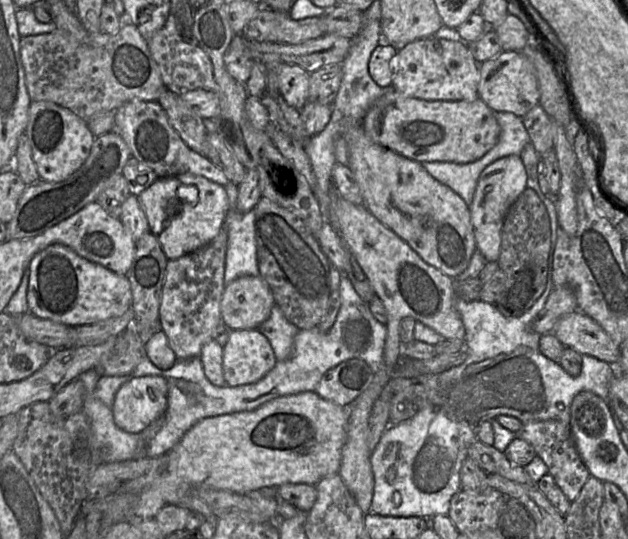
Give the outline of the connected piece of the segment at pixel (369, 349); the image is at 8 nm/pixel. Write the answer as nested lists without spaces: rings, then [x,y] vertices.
[[[341,273],[340,275],[340,308],[332,327],[325,333],[321,332],[317,327],[309,330],[299,330],[294,336],[292,352],[290,356],[282,361],[277,361],[275,366],[259,381],[246,385],[239,386],[215,386],[205,376],[203,365],[199,357],[192,357],[188,359],[177,359],[174,365],[167,370],[156,367],[148,357],[144,357],[142,361],[134,368],[134,370],[123,376],[100,376],[95,388],[96,397],[101,400],[107,407],[111,408],[115,395],[119,388],[134,377],[143,376],[162,376],[166,379],[168,384],[168,404],[165,411],[165,419],[162,427],[156,435],[150,440],[146,447],[143,448],[143,455],[137,454],[138,457],[156,458],[166,454],[172,447],[174,447],[183,435],[198,421],[203,418],[215,417],[219,415],[231,414],[242,411],[250,411],[258,408],[262,404],[275,399],[277,397],[298,394],[306,391],[315,391],[315,388],[323,376],[329,369],[335,367],[339,363],[352,358],[358,358],[367,363],[373,373],[376,371],[376,362],[374,360],[375,354],[382,352],[385,346],[385,339],[387,335],[386,326],[381,324],[372,315],[367,303],[363,301],[358,293],[355,291],[350,280]]]

